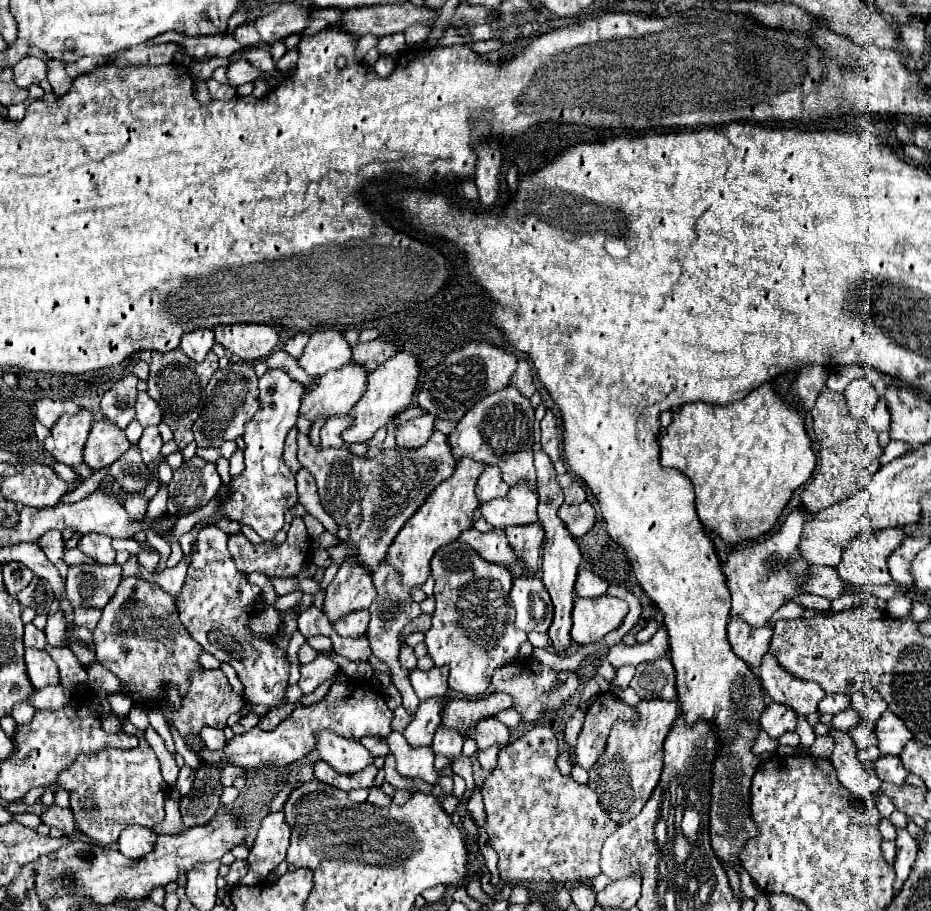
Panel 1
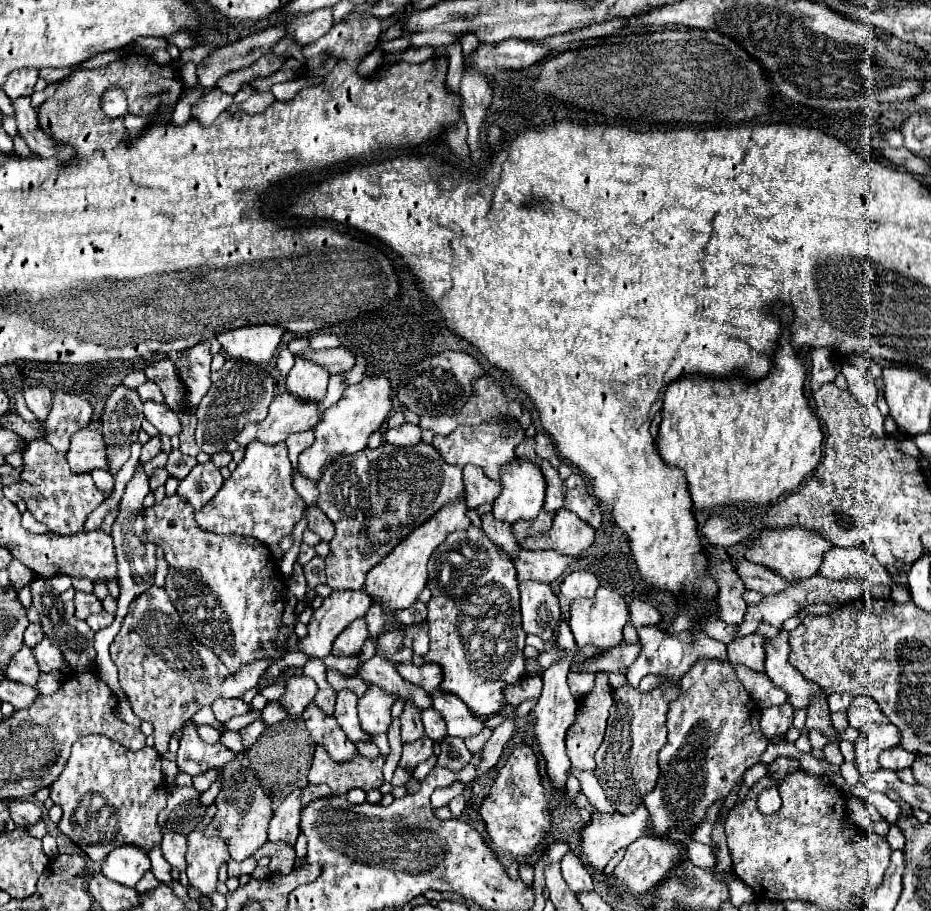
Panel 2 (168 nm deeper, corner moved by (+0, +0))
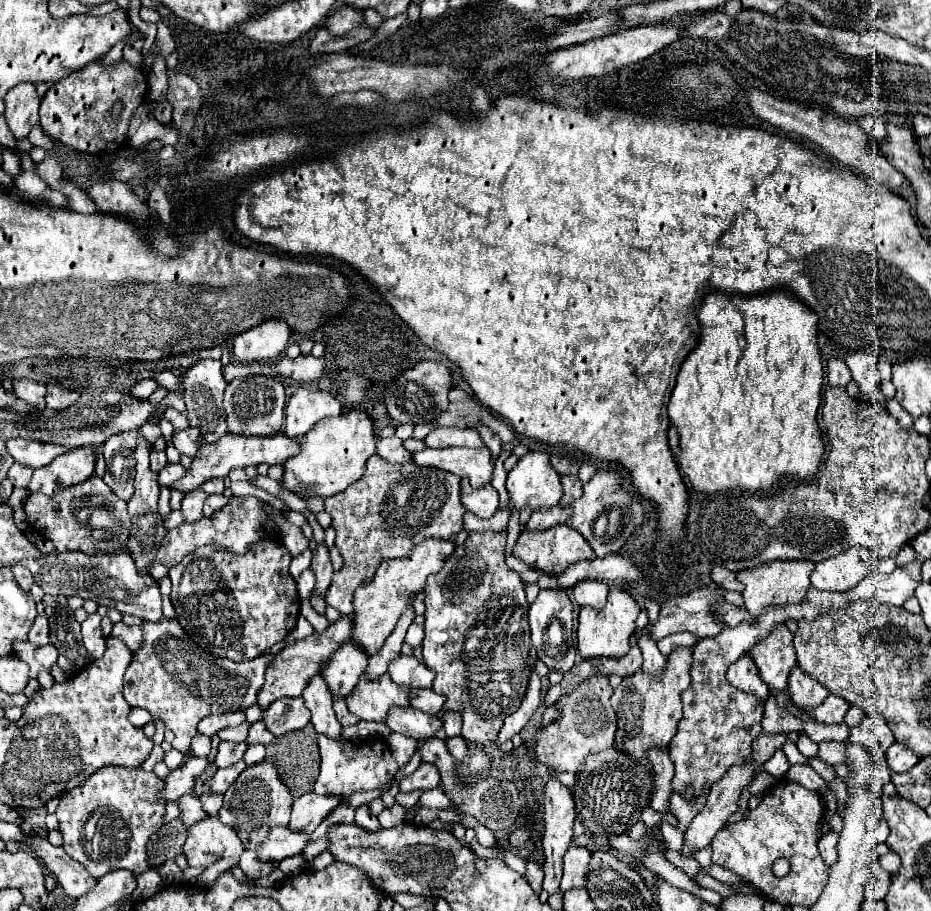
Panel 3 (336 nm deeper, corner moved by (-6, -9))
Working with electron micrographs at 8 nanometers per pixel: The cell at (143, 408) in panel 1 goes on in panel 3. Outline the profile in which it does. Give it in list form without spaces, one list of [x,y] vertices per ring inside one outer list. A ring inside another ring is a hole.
[[[183,428],[183,430],[175,430],[173,432],[173,446],[185,454],[185,456],[195,456],[197,454],[197,446],[195,446],[195,440],[199,436],[199,430],[195,428]]]

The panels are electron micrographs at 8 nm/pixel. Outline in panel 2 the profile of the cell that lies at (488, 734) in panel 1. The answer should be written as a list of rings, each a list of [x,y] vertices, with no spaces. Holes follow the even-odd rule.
[[[433,689],[429,693],[431,701],[433,701],[433,709],[437,709],[443,717],[443,721],[447,723],[447,733],[451,737],[473,737],[483,729],[485,719],[483,717],[473,717],[469,713],[469,709],[465,709],[465,703],[449,693],[443,693],[439,689]]]

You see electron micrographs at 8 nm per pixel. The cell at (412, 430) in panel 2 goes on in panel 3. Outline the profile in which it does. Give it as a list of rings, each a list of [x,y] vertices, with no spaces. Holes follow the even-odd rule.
[[[397,436],[387,438],[387,440],[377,440],[377,454],[383,456],[387,462],[407,462],[411,460],[411,452],[403,446],[403,440],[399,440]]]

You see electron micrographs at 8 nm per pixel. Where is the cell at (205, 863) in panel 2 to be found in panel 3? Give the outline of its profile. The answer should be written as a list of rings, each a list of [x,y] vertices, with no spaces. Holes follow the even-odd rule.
[[[211,816],[189,828],[183,854],[189,866],[207,868],[221,858],[241,858],[243,844],[233,828],[225,826],[217,816]]]

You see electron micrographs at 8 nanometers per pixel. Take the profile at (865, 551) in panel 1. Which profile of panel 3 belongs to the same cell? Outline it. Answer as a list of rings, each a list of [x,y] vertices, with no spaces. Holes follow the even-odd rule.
[[[851,548],[815,564],[811,586],[829,592],[851,590],[867,572],[875,568],[875,558],[867,548]]]

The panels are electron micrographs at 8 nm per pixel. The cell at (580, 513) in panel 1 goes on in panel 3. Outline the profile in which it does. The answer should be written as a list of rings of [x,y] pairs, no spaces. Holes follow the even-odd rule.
[[[561,524],[561,526],[555,526],[555,528],[545,530],[545,532],[527,532],[527,530],[521,532],[521,536],[513,548],[513,556],[523,560],[527,566],[531,566],[535,570],[541,570],[547,574],[559,574],[571,562],[577,562],[583,558],[585,560],[595,558],[595,552],[577,530],[573,530],[567,524]]]

